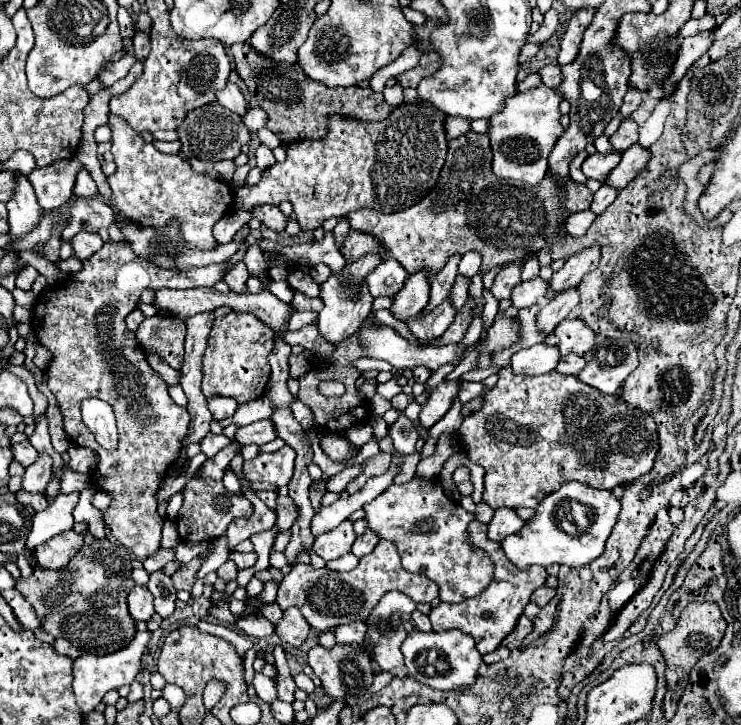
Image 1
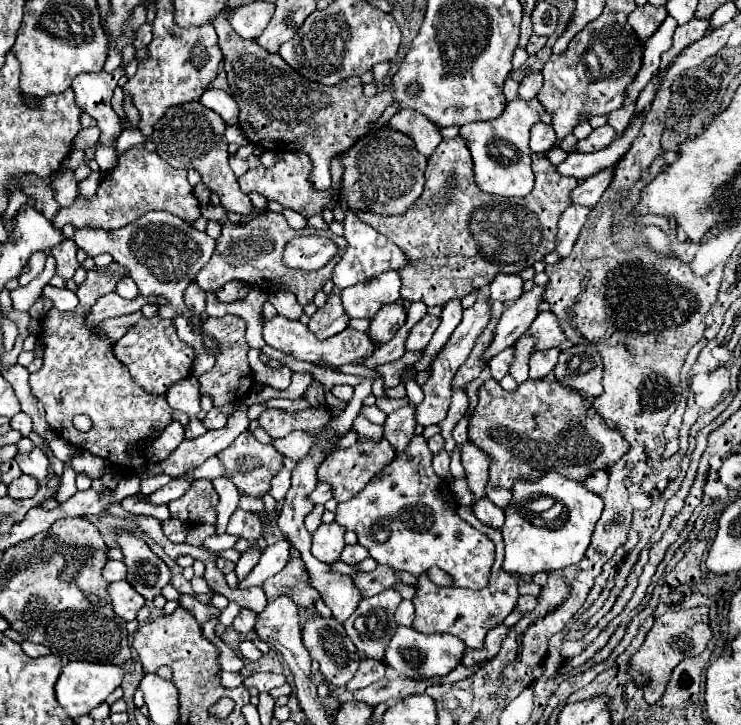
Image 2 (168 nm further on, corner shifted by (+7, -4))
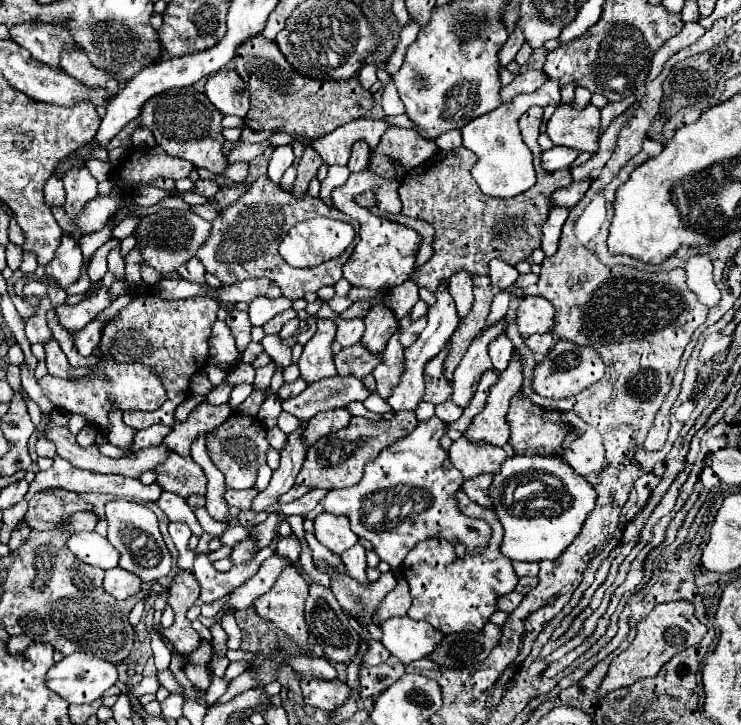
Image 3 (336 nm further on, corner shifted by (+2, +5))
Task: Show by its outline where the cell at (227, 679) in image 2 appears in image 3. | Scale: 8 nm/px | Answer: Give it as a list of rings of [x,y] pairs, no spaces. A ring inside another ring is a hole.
[[[213,677],[213,683],[211,683],[209,691],[205,693],[205,703],[207,703],[207,705],[215,705],[217,699],[227,691],[227,687],[229,687],[229,683],[227,683],[225,679],[221,679],[221,677]]]

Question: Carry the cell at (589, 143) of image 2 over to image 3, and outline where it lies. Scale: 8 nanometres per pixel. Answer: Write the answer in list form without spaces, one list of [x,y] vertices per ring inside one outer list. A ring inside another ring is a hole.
[[[557,105],[551,121],[547,123],[547,135],[553,145],[571,147],[581,153],[597,151],[599,131],[599,109],[593,105],[583,111],[575,111],[571,105]]]

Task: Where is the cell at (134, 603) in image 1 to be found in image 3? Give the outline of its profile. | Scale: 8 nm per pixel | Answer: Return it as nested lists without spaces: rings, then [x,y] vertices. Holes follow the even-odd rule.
[[[115,567],[115,569],[105,571],[103,587],[109,595],[123,601],[141,591],[141,579],[137,579],[137,575],[129,575],[129,571],[125,571],[121,567]]]

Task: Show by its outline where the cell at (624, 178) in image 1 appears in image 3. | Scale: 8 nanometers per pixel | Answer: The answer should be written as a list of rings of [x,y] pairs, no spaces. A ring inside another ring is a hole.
[[[583,179],[583,181],[575,181],[565,189],[557,189],[553,195],[553,205],[563,205],[563,207],[575,207],[575,203],[581,201],[581,197],[585,195],[585,191],[589,189],[591,179]]]

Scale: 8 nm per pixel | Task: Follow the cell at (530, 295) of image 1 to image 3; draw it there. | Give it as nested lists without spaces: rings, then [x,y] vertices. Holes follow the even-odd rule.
[[[493,259],[489,263],[489,277],[491,277],[491,287],[495,291],[503,291],[503,289],[509,289],[517,281],[519,271],[501,259]]]

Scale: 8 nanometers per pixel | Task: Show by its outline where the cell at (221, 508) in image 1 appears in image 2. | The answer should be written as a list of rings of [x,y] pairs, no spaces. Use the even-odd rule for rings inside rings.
[[[194,480],[184,496],[168,504],[172,518],[188,524],[216,524],[218,494],[210,480]]]

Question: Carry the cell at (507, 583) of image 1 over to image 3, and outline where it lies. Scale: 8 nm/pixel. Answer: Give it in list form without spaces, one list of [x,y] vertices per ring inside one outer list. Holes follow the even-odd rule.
[[[461,489],[457,491],[457,503],[461,513],[487,521],[493,527],[493,539],[485,551],[466,552],[462,559],[455,555],[453,545],[445,539],[427,539],[413,547],[401,565],[413,599],[407,615],[411,619],[431,623],[441,633],[477,633],[497,611],[497,599],[515,589],[519,575],[511,561],[501,553],[505,531],[497,515],[487,507],[477,507]]]

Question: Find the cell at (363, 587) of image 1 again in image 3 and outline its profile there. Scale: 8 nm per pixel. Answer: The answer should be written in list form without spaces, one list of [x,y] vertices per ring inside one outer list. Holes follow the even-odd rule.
[[[295,535],[279,539],[277,541],[277,555],[289,559],[291,565],[297,565],[299,557],[301,557],[301,541]]]

